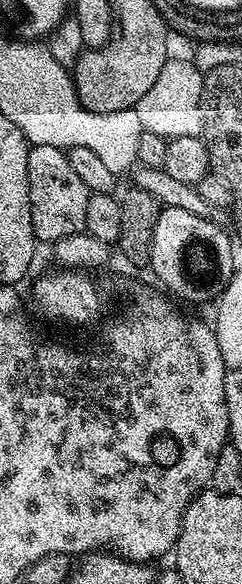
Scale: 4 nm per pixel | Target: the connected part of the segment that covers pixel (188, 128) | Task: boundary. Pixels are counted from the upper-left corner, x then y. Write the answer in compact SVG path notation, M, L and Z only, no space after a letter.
M174 56L165 61L154 87L150 88L146 96L134 107L145 131L165 140L199 137L204 129L203 75L203 71L199 71L188 60Z

